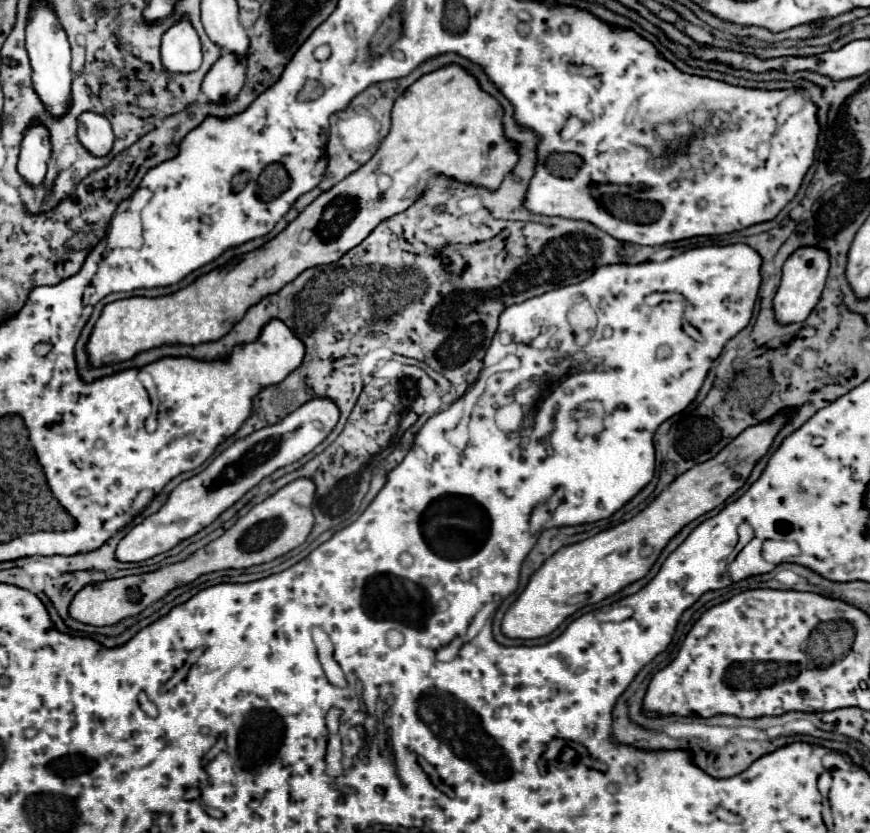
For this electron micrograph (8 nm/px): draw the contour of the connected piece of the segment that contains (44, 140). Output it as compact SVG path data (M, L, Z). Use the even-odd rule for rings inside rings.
M31 121L31 125L27 125L27 129L23 131L19 165L17 165L19 175L23 175L23 179L35 187L41 185L49 157L51 157L49 129L41 121Z

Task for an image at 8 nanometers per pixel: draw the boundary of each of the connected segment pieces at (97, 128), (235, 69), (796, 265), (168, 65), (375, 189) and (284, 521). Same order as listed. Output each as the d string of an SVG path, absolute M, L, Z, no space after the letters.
M85 111L79 115L77 123L79 123L77 137L85 149L89 149L93 155L105 155L111 151L113 131L105 115Z
M221 53L203 79L203 93L209 101L231 101L243 87L247 73L245 57L239 59L235 53Z
M799 247L783 265L781 285L773 299L775 315L779 315L779 323L801 323L815 309L821 299L825 281L829 273L829 255L823 247Z
M187 15L163 33L161 39L161 61L165 69L189 73L201 65L201 43L197 31L191 27Z
M453 63L435 69L431 73L425 73L411 87L407 87L407 91L395 101L391 113L391 131L379 145L377 153L357 171L353 171L343 181L333 185L329 191L323 191L277 237L273 237L259 249L245 253L237 265L235 263L221 265L205 273L191 285L179 289L177 293L165 297L129 297L105 305L87 343L89 361L91 365L99 367L105 363L119 363L131 359L139 351L159 347L163 343L197 345L203 341L221 339L223 335L227 335L227 331L231 331L231 327L237 321L241 321L241 317L247 313L251 305L263 299L263 295L279 291L283 285L287 285L291 279L295 279L301 271L309 267L335 263L341 255L345 255L349 249L359 245L381 221L411 207L415 199L425 191L427 181L433 175L443 173L459 181L481 185L493 191L501 185L503 177L517 165L517 161L519 161L519 143L505 137L501 103L493 95L483 91L479 81L467 69Z
M301 477L281 487L275 495L267 497L255 505L247 515L239 517L231 529L227 529L219 539L211 541L203 549L195 551L191 557L179 563L159 567L151 573L127 575L119 579L109 579L103 583L91 583L83 587L71 601L69 615L81 623L89 625L115 625L121 619L141 613L145 607L167 595L171 589L195 581L199 575L221 571L221 569L243 569L259 563L267 563L287 551L299 547L313 529L313 499L315 483L309 477Z

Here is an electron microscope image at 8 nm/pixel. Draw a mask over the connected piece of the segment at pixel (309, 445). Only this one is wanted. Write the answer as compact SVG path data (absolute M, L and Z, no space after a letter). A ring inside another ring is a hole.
M315 397L289 413L275 425L263 427L243 439L237 439L231 447L219 453L207 469L197 473L195 477L177 485L165 505L145 517L139 525L135 525L117 545L115 557L119 561L139 563L155 557L157 553L173 549L179 541L195 535L209 523L213 523L225 509L229 509L235 501L239 501L251 487L255 487L261 479L269 477L273 471L299 461L303 455L313 451L319 443L327 439L333 427L339 421L339 407L329 397Z

